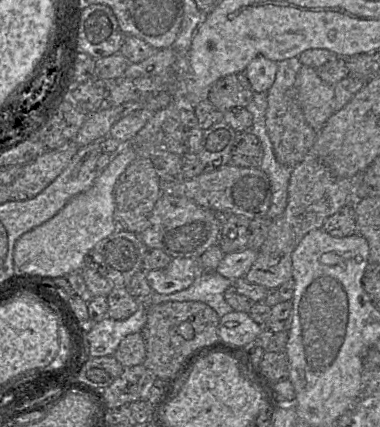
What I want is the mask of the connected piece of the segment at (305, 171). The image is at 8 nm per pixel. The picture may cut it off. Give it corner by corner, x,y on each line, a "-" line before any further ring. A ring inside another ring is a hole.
310,151
299,164
293,167
288,185
288,201
285,211
280,216
270,220
266,240
258,249
257,259
244,278
248,282
259,284
267,289
278,289
282,284
291,281
292,252
308,232
322,228
325,220
335,214
343,206
354,206
356,201
361,200
357,199
357,193
362,184
362,180
363,173
359,173
351,178
339,178
334,176
318,160
314,152

